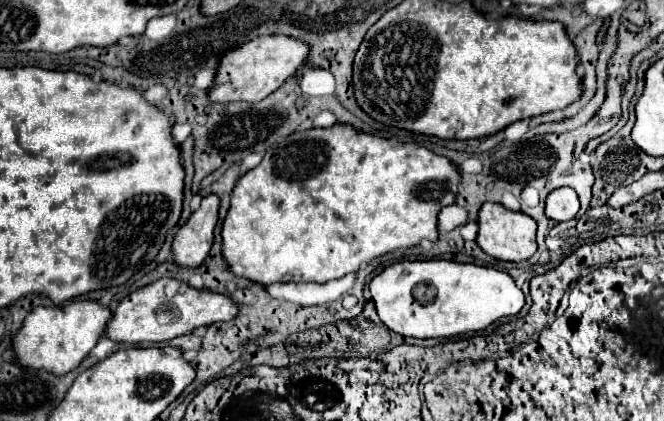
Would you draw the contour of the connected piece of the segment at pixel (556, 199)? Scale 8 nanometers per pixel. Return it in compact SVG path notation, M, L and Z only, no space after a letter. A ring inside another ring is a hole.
M555 188L545 200L545 214L555 222L571 220L579 212L579 198L573 188Z

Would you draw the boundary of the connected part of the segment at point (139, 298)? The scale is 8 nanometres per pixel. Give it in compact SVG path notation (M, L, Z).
M161 278L131 292L117 304L111 320L105 326L105 338L121 344L159 344L189 334L199 326L233 320L235 314L235 302L227 300L223 294L211 290L195 290L187 282L175 278Z

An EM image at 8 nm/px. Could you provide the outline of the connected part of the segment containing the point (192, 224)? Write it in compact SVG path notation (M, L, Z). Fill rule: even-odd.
M209 194L201 200L201 206L191 214L187 224L183 224L171 246L171 254L177 266L183 268L197 268L213 244L213 230L217 224L219 198Z

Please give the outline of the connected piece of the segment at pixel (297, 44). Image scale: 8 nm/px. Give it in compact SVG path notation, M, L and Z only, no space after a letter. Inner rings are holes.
M259 36L243 46L229 50L217 64L217 74L207 90L211 102L259 102L275 92L287 78L295 74L299 66L303 66L309 54L309 46L301 40L289 36Z

